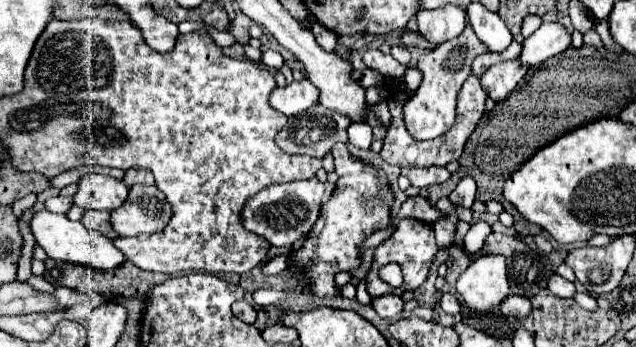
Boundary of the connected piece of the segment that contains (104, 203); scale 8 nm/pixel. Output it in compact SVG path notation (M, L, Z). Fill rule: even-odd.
M89 172L81 178L79 190L73 196L75 204L83 210L115 210L127 198L129 188L111 176L103 176L97 172Z

